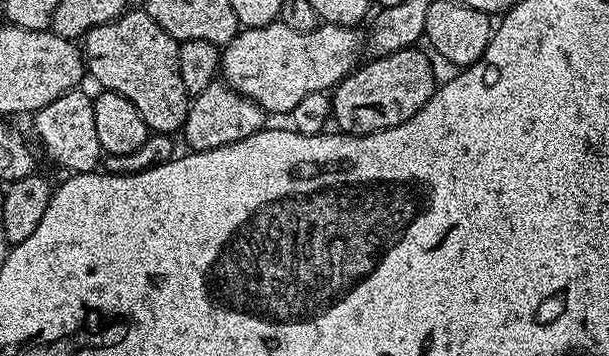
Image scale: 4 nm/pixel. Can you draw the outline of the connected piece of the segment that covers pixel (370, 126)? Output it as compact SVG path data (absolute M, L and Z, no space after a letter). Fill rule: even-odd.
M418 47L401 49L392 55L367 60L365 62L367 65L359 64L332 90L333 124L343 133L364 134L384 131L388 127L396 127L400 123L412 119L412 115L416 115L416 111L420 111L424 107L424 103L428 103L428 99L434 94L436 88L434 65L420 50L421 48Z

